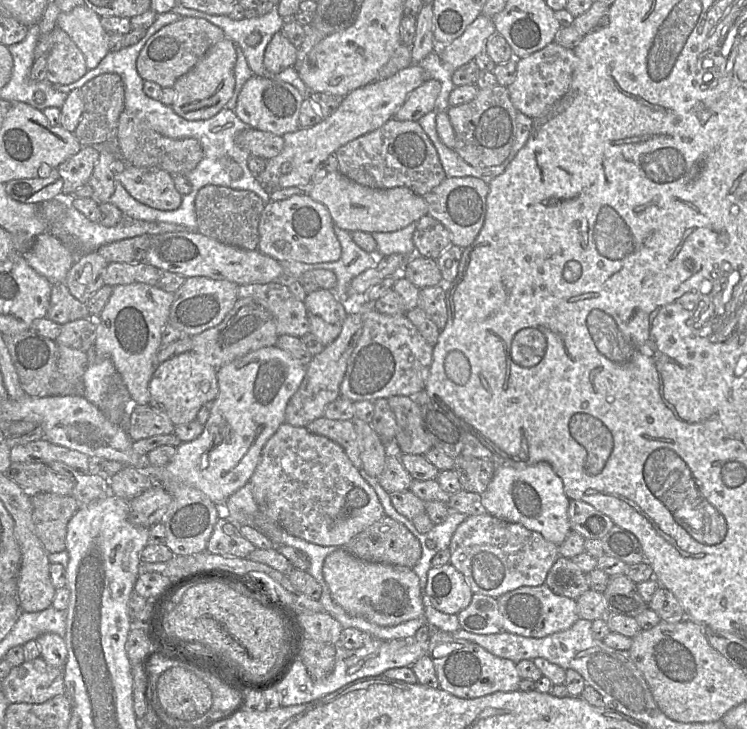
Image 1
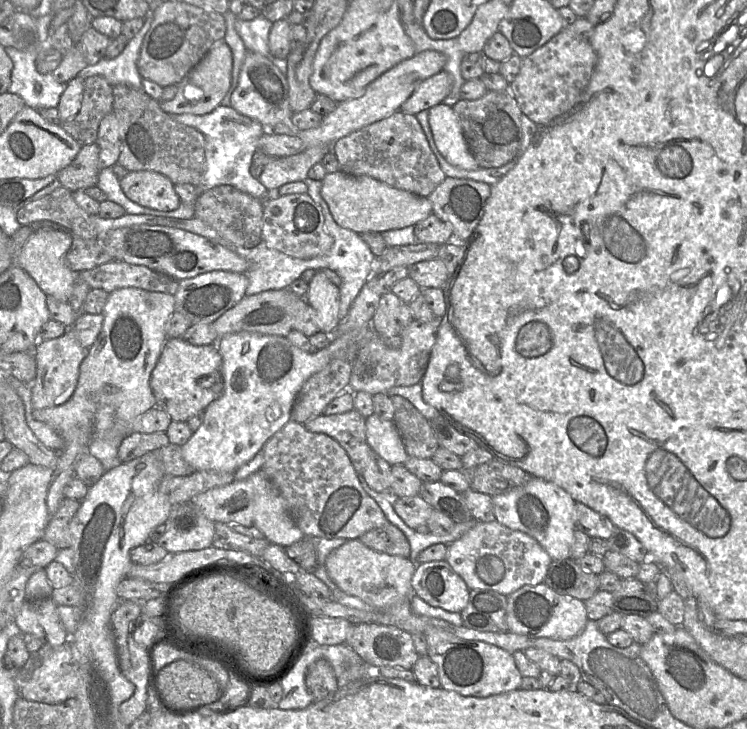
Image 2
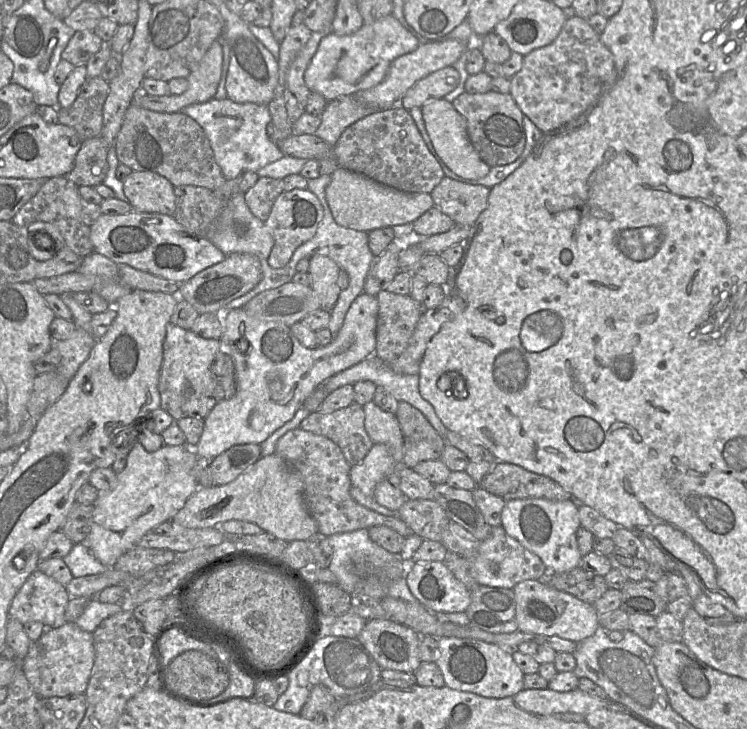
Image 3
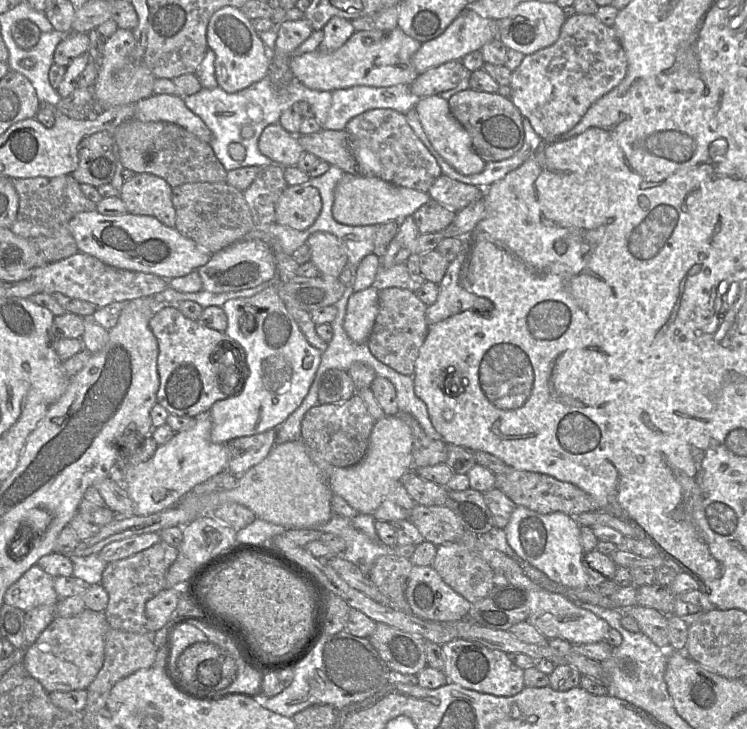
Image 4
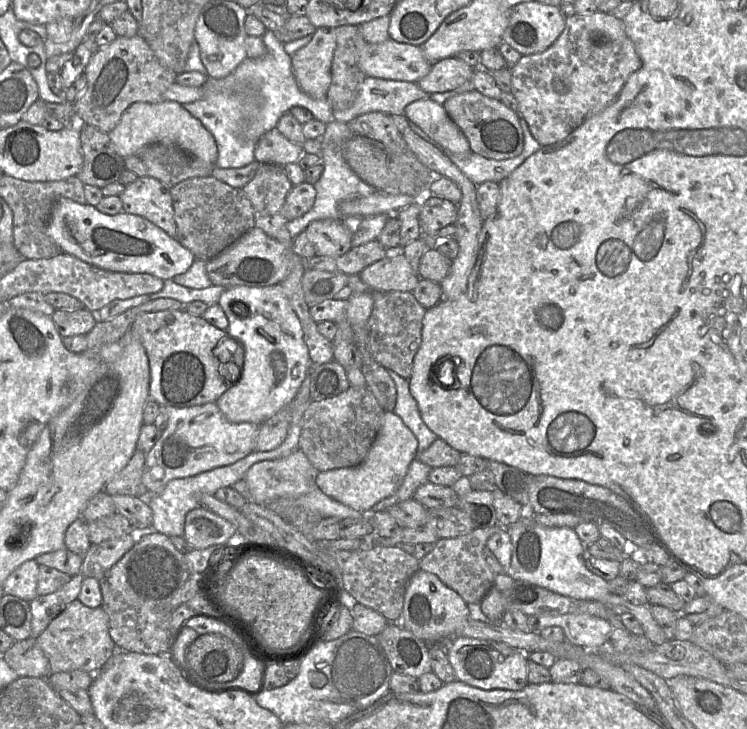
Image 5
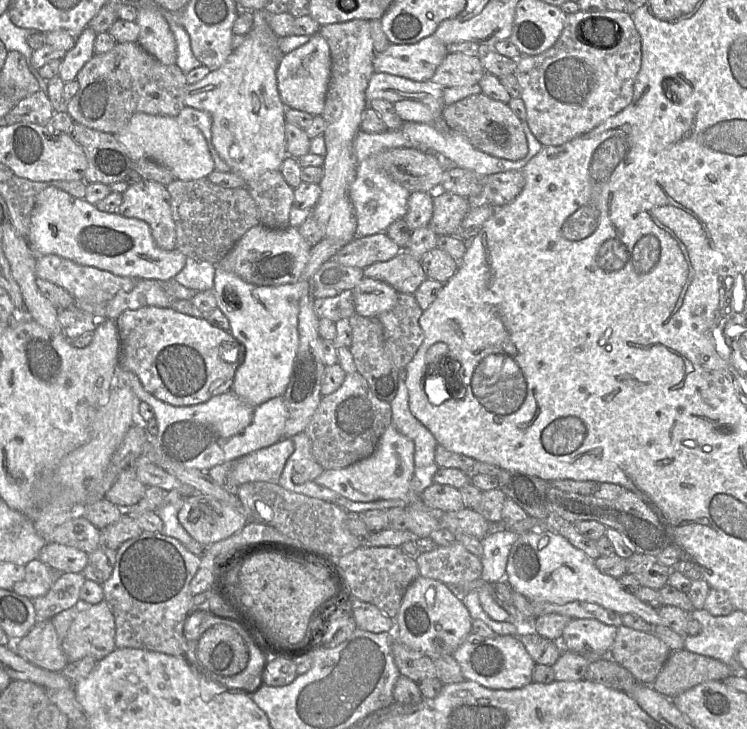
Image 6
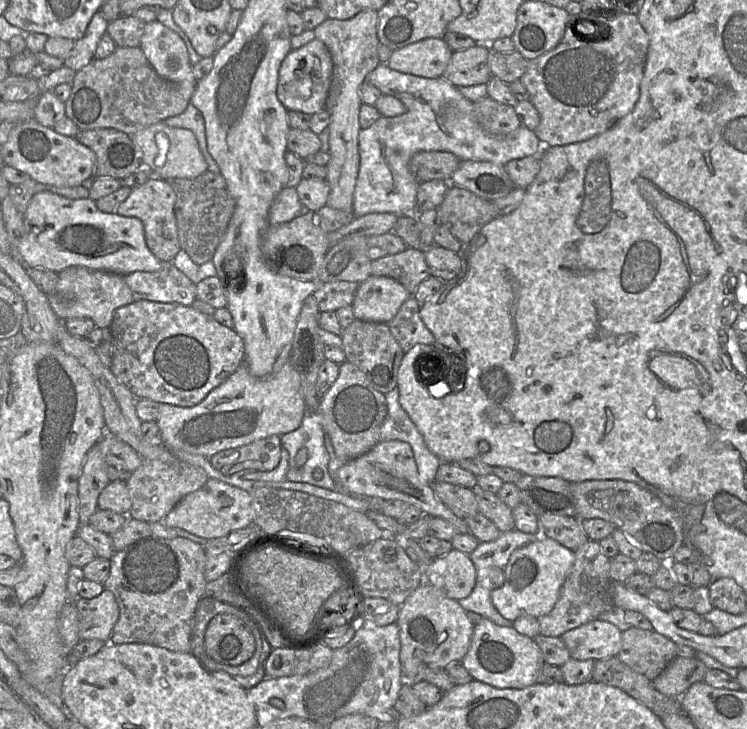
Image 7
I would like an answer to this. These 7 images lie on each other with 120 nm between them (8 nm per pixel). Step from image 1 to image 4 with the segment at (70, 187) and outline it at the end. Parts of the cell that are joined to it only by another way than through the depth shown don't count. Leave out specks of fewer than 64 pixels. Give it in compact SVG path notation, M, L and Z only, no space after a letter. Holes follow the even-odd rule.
M97 132L84 138L78 145L79 164L71 174L80 184L96 188L109 184L116 172L112 133Z

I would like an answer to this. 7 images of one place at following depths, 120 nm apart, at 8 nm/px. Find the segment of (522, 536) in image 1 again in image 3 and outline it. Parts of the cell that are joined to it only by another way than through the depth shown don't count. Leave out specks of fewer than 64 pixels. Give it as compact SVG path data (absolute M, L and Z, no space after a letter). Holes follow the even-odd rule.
M492 527L490 535L480 542L475 557L469 560L469 572L480 586L513 589L524 580L539 580L547 573L543 561L509 536L504 528Z

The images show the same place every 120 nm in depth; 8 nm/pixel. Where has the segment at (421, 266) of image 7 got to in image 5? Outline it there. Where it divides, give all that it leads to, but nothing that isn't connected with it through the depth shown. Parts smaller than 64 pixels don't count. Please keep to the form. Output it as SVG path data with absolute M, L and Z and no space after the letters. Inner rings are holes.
M402 252L389 253L387 257L369 265L358 275L372 292L412 292L420 280L419 274L414 273Z

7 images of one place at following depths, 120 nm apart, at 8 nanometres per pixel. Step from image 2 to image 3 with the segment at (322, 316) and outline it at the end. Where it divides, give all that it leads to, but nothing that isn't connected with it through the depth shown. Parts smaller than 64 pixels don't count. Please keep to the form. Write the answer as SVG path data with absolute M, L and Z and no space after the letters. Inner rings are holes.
M314 254L310 257L310 286L319 298L320 309L331 312L336 304L342 290L338 281L341 271L344 270L327 256Z

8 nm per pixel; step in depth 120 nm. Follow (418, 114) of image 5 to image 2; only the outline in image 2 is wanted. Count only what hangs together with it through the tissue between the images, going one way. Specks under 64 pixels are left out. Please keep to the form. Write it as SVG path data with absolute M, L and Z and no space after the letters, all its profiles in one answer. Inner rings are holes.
M440 103L428 111L435 144L448 163L465 170L479 169L453 107Z

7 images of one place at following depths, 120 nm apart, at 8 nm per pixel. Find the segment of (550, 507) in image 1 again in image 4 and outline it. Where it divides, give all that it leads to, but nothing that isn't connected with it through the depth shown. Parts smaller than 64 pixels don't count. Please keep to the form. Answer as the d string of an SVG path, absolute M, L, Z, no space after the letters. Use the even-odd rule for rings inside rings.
M516 506L504 530L508 544L518 557L545 573L551 580L568 588L589 587L591 577L583 566L580 525L575 517L562 512L540 514Z

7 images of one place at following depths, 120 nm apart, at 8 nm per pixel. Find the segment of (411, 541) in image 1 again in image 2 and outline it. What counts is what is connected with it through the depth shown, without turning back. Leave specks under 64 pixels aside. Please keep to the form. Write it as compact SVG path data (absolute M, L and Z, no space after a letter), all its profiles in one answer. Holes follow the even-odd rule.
M390 522L364 533L359 540L377 552L404 558L410 557L411 548L407 537Z

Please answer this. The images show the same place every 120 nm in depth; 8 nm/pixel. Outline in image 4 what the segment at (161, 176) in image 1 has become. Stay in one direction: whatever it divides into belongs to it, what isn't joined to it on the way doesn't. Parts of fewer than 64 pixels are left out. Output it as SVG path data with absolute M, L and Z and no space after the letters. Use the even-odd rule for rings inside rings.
M150 173L135 174L124 182L120 197L129 213L153 216L168 227L175 227L172 187L163 178Z

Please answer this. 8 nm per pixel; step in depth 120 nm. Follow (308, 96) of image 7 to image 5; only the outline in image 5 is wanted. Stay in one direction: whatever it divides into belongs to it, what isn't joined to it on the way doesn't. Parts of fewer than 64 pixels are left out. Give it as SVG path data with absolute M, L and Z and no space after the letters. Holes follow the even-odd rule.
M317 28L310 42L291 56L293 74L299 87L315 99L325 98L331 82L336 49L336 28Z

